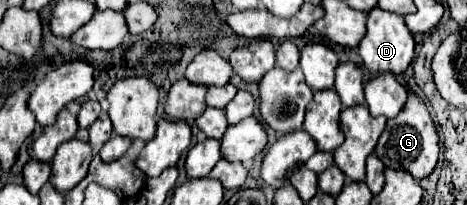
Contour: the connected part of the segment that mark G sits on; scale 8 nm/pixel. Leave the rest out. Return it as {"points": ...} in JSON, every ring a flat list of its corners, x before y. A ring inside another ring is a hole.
{"points":[[411,92,405,106,401,108,401,112,393,120,387,120,387,128,383,130,383,134,377,142,375,154,381,156,381,160,387,168,395,168,395,170,401,168,417,180,421,180,433,172,433,168,437,164,437,156,439,156,439,138,437,138,433,120,429,116,429,110,417,94]]}

